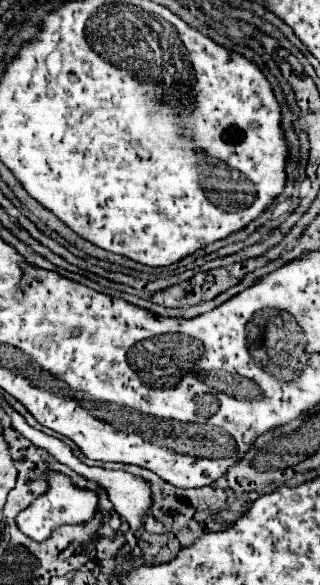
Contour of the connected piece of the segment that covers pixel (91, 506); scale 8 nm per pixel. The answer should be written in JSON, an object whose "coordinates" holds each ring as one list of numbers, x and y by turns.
{"coordinates":[[48,470,46,472,46,480,48,480,48,490,36,498,26,510,22,510,16,518,18,528,32,540,42,542,46,540,54,528,64,526,64,524,82,524,94,518,94,512,98,508,98,494,94,490,84,490,80,486,76,486,66,474,62,472,54,472]]}

